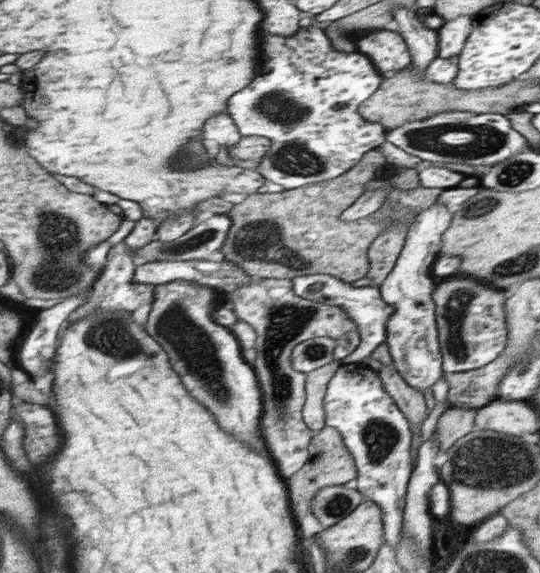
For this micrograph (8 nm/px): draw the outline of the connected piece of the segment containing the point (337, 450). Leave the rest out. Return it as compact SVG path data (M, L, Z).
M324 426L320 432L310 439L308 445L310 460L305 463L288 480L288 489L291 490L292 505L296 505L301 512L309 507L311 499L320 491L320 488L328 485L343 485L356 479L358 467L355 465L355 458L343 441L343 436L336 428Z

